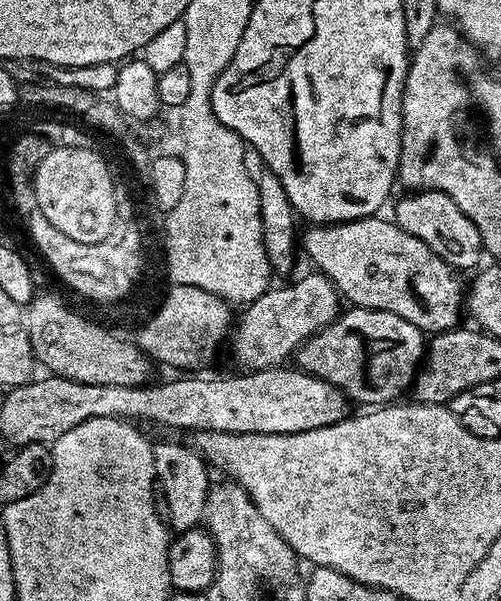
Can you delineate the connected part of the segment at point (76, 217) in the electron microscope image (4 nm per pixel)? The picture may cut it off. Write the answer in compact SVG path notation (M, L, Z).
M56 145L36 167L34 182L38 205L42 205L42 213L49 219L50 225L62 229L62 233L66 233L66 237L74 237L74 241L83 243L100 243L103 239L108 238L112 234L117 220L115 213L116 183L114 178L112 179L112 171L108 168L107 161L98 152L99 150L96 149Z

